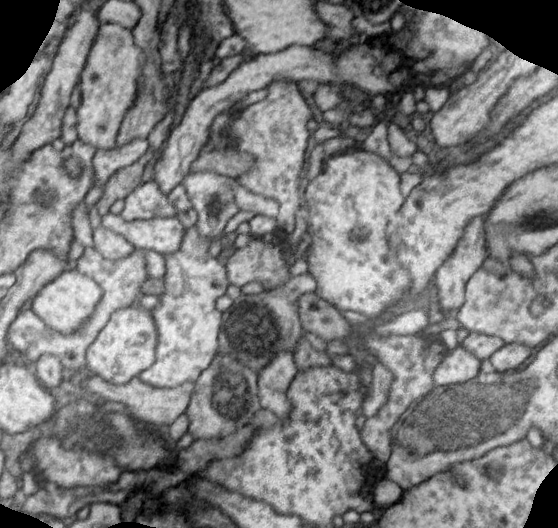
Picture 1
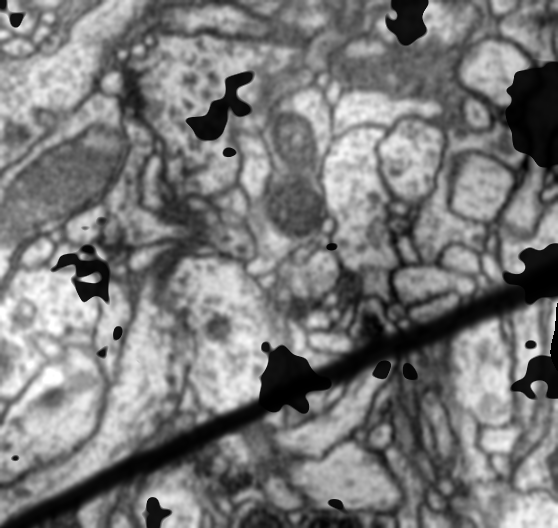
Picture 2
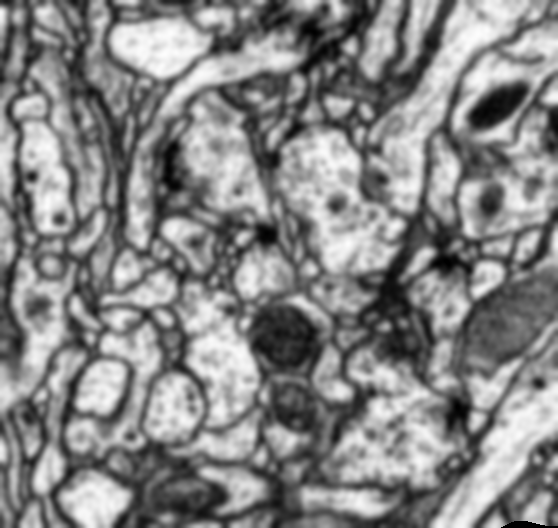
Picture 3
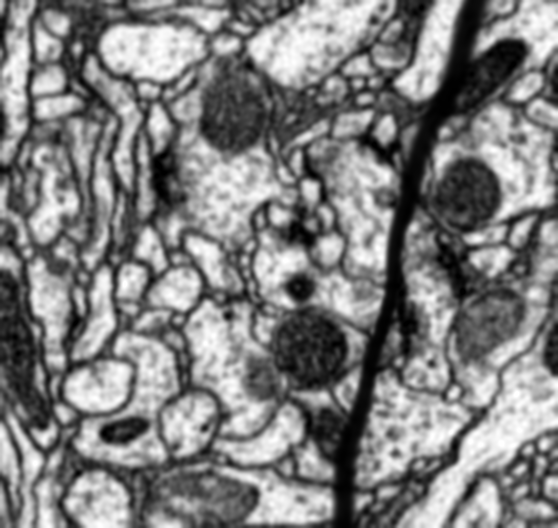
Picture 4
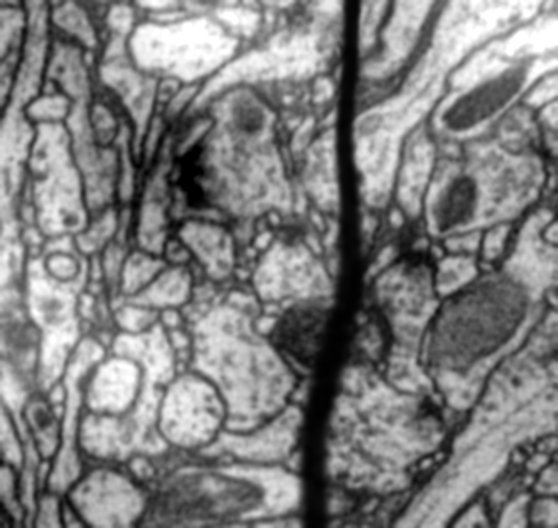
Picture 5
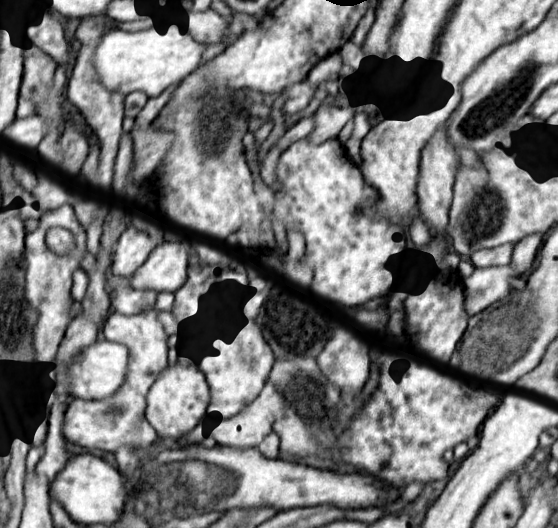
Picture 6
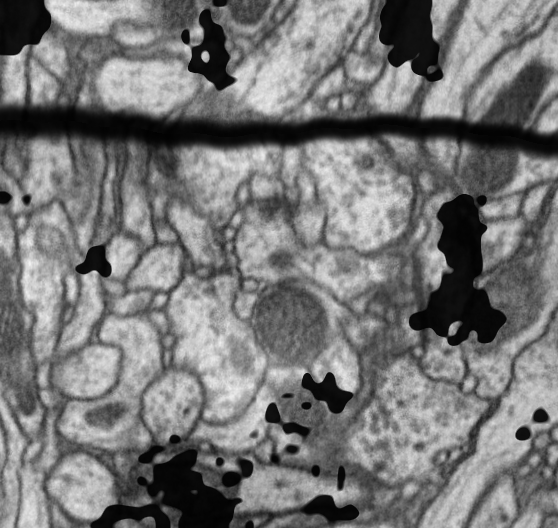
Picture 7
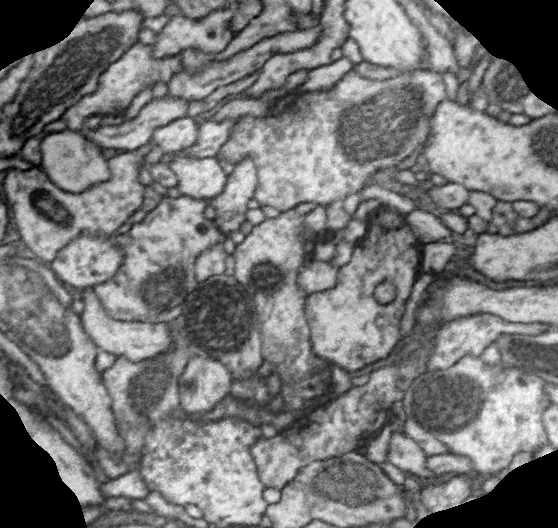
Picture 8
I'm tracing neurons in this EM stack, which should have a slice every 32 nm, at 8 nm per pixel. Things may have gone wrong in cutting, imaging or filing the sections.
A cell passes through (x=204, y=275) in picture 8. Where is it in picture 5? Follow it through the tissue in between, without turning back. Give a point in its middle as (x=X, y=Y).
(x=265, y=325)

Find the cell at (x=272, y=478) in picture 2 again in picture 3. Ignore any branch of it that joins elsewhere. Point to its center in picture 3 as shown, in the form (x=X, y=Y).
(x=222, y=19)

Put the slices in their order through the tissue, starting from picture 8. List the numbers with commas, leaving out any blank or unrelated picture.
8, 4, 7, 6, 5, 3, 1, 2

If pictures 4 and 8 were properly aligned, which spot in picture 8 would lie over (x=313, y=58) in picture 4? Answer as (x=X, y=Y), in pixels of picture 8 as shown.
(x=464, y=162)

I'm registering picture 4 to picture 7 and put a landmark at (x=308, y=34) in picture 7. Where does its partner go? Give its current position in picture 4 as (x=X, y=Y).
(x=328, y=19)

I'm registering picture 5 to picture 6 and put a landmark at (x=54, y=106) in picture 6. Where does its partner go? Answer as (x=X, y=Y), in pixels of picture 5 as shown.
(x=82, y=86)

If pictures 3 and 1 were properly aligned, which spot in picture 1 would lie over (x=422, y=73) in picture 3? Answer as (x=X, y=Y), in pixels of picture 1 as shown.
(x=491, y=154)

